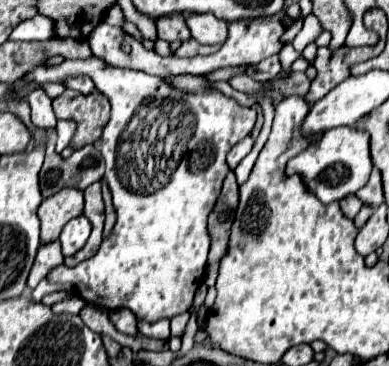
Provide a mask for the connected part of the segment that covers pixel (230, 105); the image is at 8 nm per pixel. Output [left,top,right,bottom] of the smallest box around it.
[23,56,257,322]

